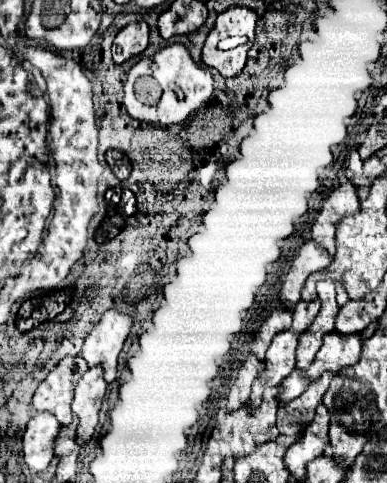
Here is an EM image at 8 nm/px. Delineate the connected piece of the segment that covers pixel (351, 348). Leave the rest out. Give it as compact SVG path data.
M326 335L324 345L320 347L316 361L318 361L318 377L324 371L338 373L344 367L358 363L362 349L360 335Z

